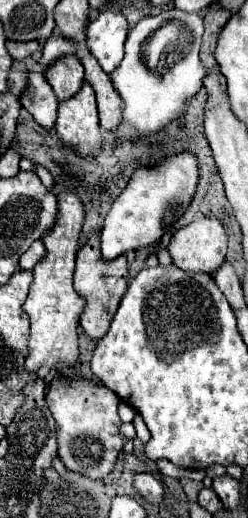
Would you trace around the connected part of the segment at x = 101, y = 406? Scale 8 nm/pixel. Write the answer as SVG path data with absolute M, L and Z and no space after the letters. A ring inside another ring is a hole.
M55 380L45 402L57 424L59 458L65 468L87 478L105 478L113 470L123 448L123 436L117 432L117 426L121 424L117 414L117 394L103 384L91 384L87 380L71 380L69 384Z

